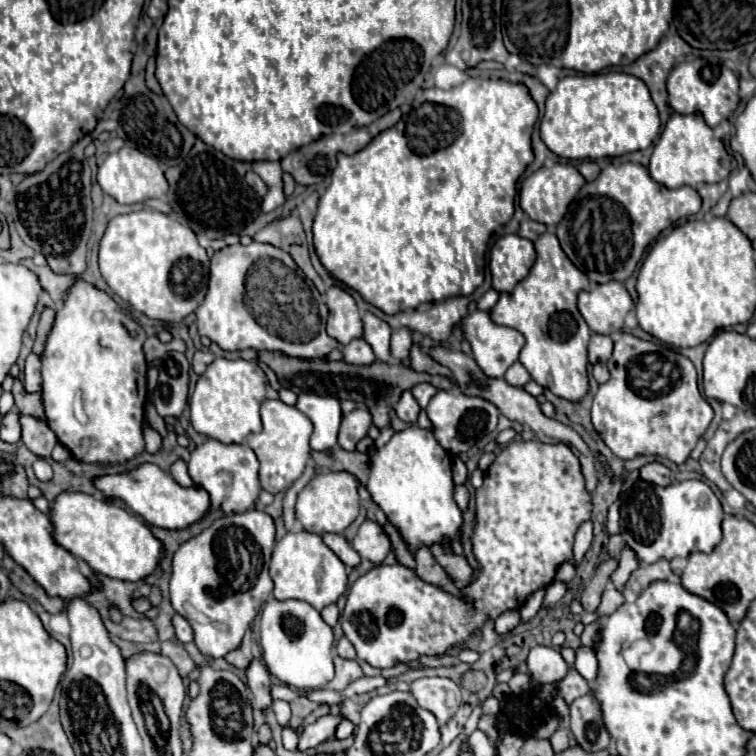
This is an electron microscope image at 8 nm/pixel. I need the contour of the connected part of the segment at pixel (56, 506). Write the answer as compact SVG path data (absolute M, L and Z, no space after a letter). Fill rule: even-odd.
M78 491L60 493L50 505L50 519L56 545L78 559L84 559L90 569L100 575L122 581L140 581L154 571L162 557L162 543L150 533L142 519L126 509L96 499L94 495Z

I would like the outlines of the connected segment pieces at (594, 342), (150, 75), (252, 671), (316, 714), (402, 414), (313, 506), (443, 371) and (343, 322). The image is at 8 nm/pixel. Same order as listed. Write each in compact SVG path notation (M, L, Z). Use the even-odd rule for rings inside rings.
M592 333L590 345L588 345L588 361L590 363L606 363L608 357L612 355L612 339L608 335L598 335Z
M150 57L146 65L145 80L147 87L154 93L161 94L161 87L155 76L156 60L155 57Z
M252 659L250 665L246 667L246 681L248 687L252 689L252 705L258 709L266 709L272 703L270 697L270 673L268 669L260 663L260 659Z
M320 704L319 707L314 710L302 723L302 725L296 730L297 734L300 734L306 725L314 723L320 717L330 713L331 706L328 704Z
M404 391L400 403L396 405L396 415L398 415L404 423L416 423L418 413L420 413L420 407L418 407L416 399L412 397L410 391Z
M322 473L316 475L300 493L296 501L296 519L308 533L342 533L358 517L358 481L350 473Z
M414 343L412 349L410 349L410 363L412 363L412 369L414 369L414 371L424 371L424 373L432 373L432 375L438 373L438 375L446 375L446 377L452 375L452 373L448 371L448 367L436 363L436 361L432 359L432 355L430 355L428 351L424 351L418 343Z
M340 287L328 289L328 301L330 309L328 317L328 335L334 337L338 343L348 345L352 339L360 339L364 333L362 317L356 307L356 301L352 295Z

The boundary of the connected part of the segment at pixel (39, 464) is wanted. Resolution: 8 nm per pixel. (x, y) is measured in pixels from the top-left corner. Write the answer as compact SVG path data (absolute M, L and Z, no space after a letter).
M38 458L32 465L36 477L42 481L49 481L53 477L53 470L48 461L44 458Z

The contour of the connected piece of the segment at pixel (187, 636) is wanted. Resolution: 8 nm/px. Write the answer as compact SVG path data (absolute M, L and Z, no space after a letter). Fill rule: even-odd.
M174 615L172 617L172 625L174 625L174 631L176 631L176 639L178 641L182 641L182 643L188 643L188 641L192 641L192 627L190 627L190 623L182 617L182 615Z

